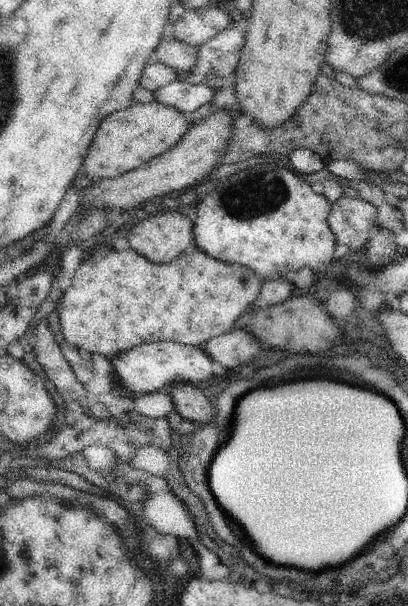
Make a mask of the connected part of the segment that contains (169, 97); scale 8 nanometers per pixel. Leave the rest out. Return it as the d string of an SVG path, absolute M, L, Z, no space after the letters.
M177 79L154 93L155 102L172 106L180 112L194 112L206 103L212 104L215 99L216 90L204 84L188 84L188 82L178 81Z

